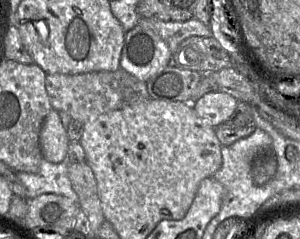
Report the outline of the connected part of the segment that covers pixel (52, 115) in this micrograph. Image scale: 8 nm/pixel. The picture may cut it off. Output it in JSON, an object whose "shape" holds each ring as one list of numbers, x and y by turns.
{"shape":[[52,108,45,117,39,133,39,145,43,158,54,164,62,162,67,156,68,144,69,138,59,112]]}

